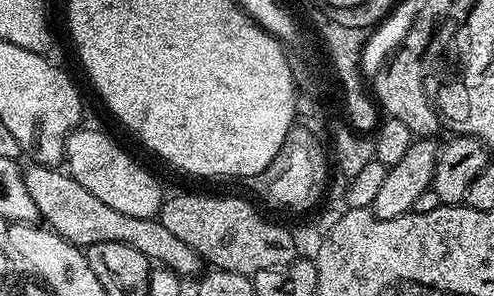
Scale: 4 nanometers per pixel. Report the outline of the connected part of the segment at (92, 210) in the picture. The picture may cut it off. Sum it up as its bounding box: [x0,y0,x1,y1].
[22,163,204,279]

